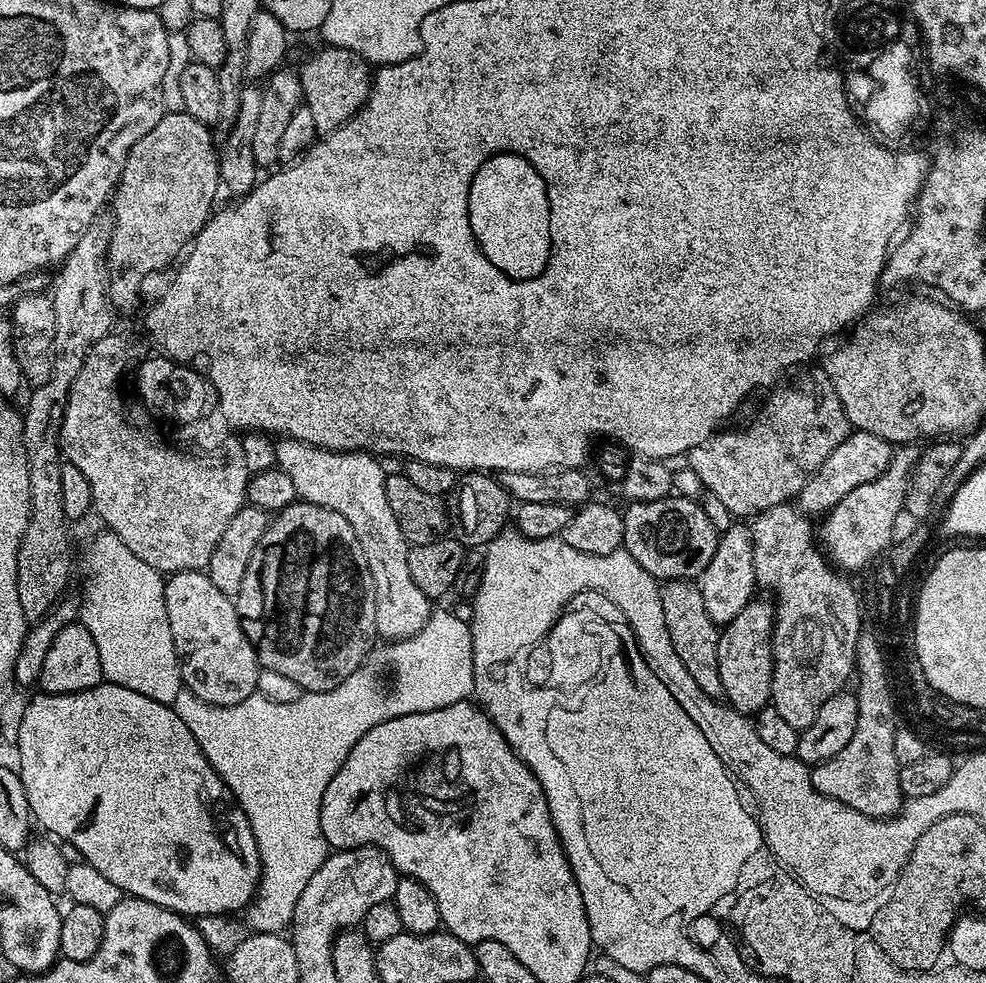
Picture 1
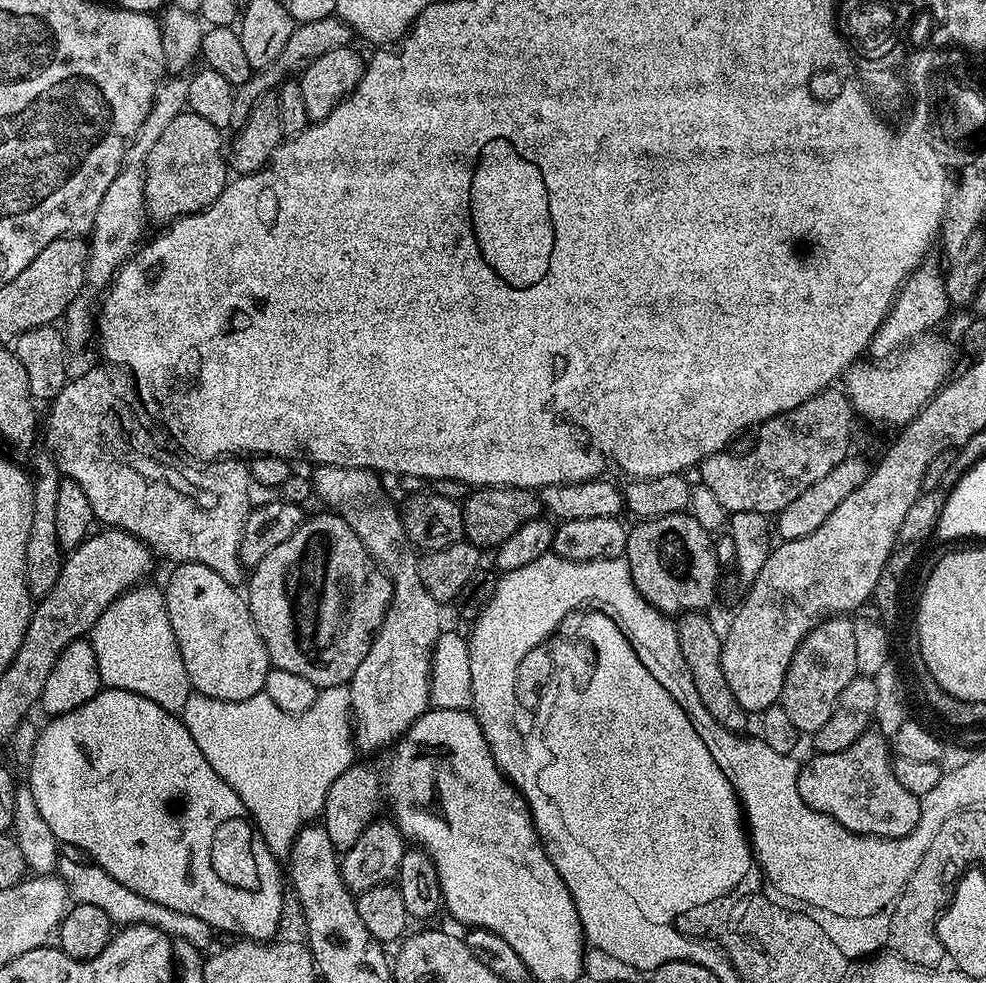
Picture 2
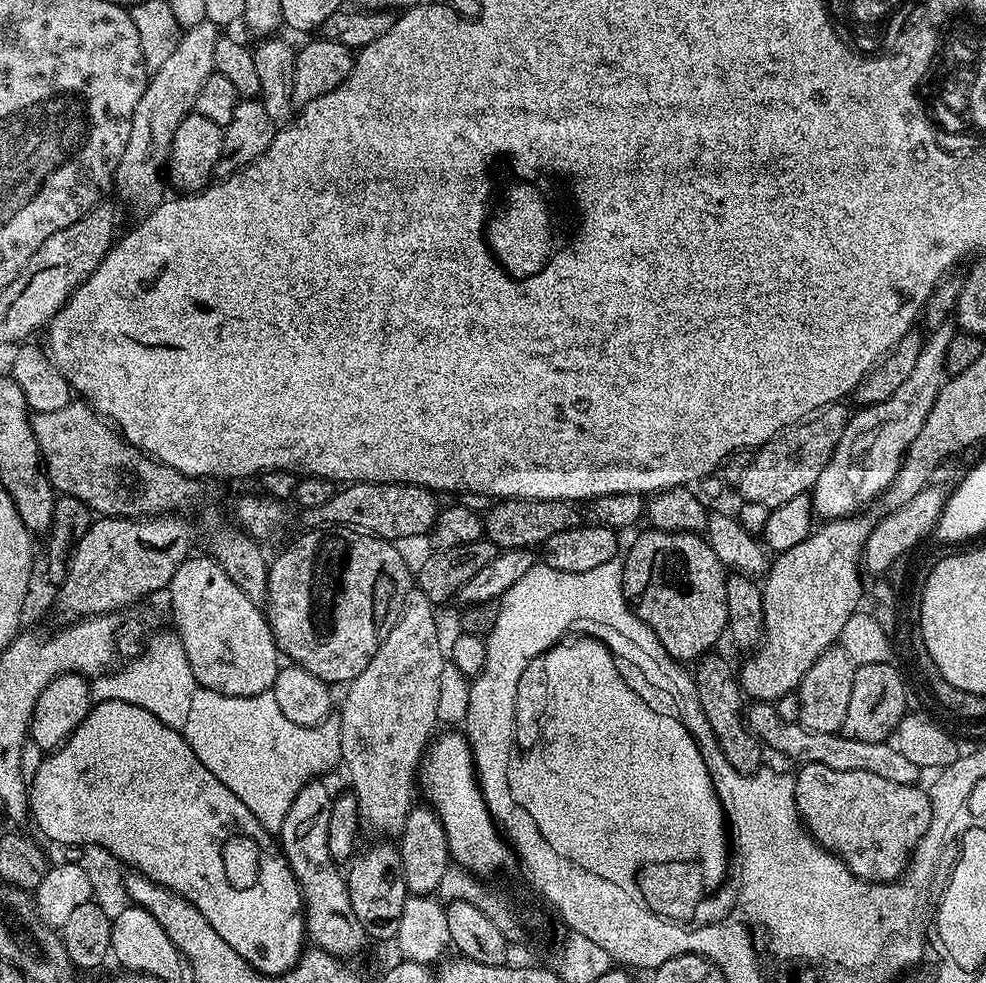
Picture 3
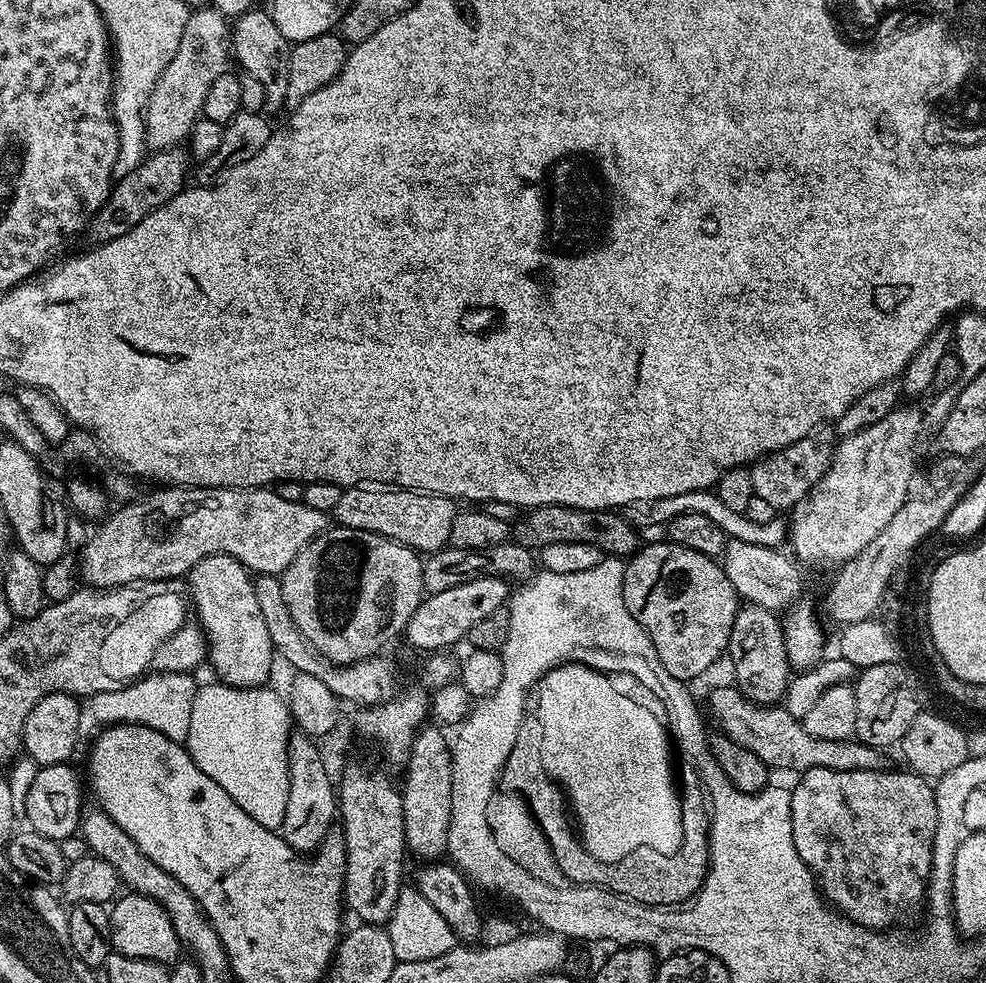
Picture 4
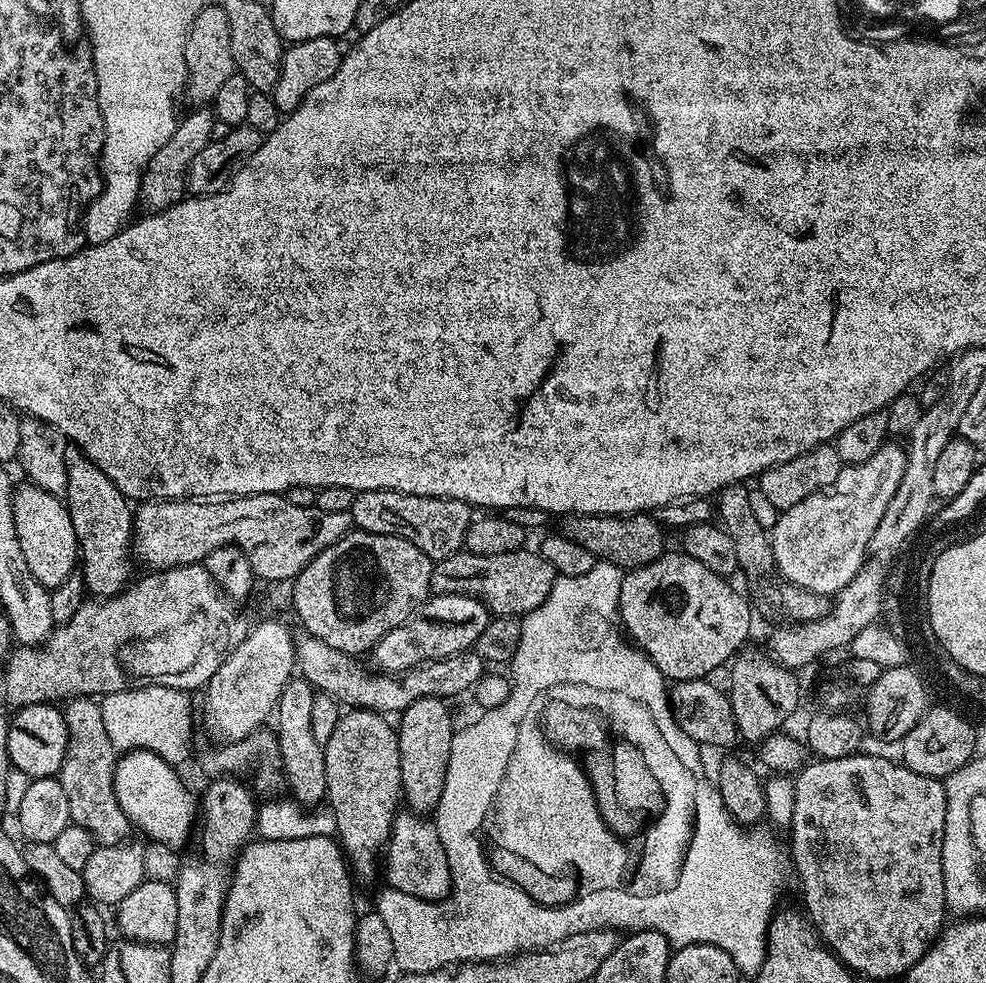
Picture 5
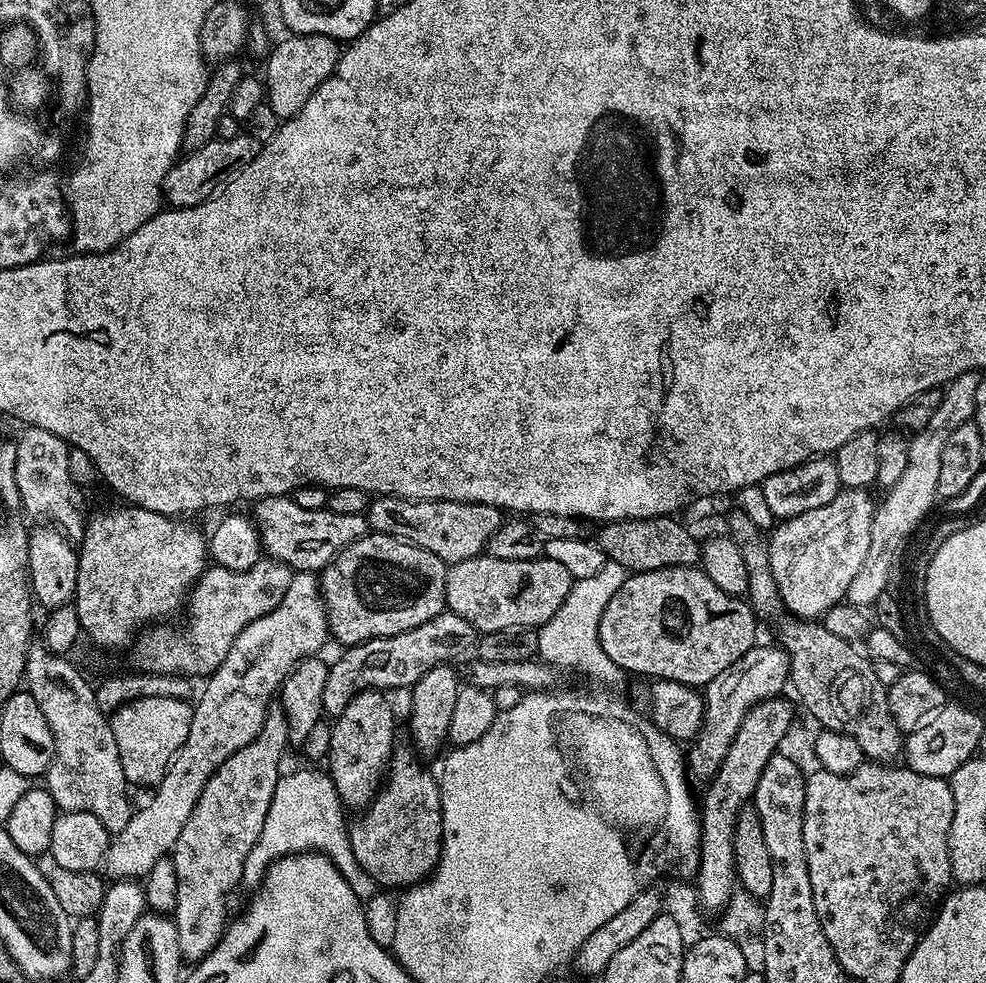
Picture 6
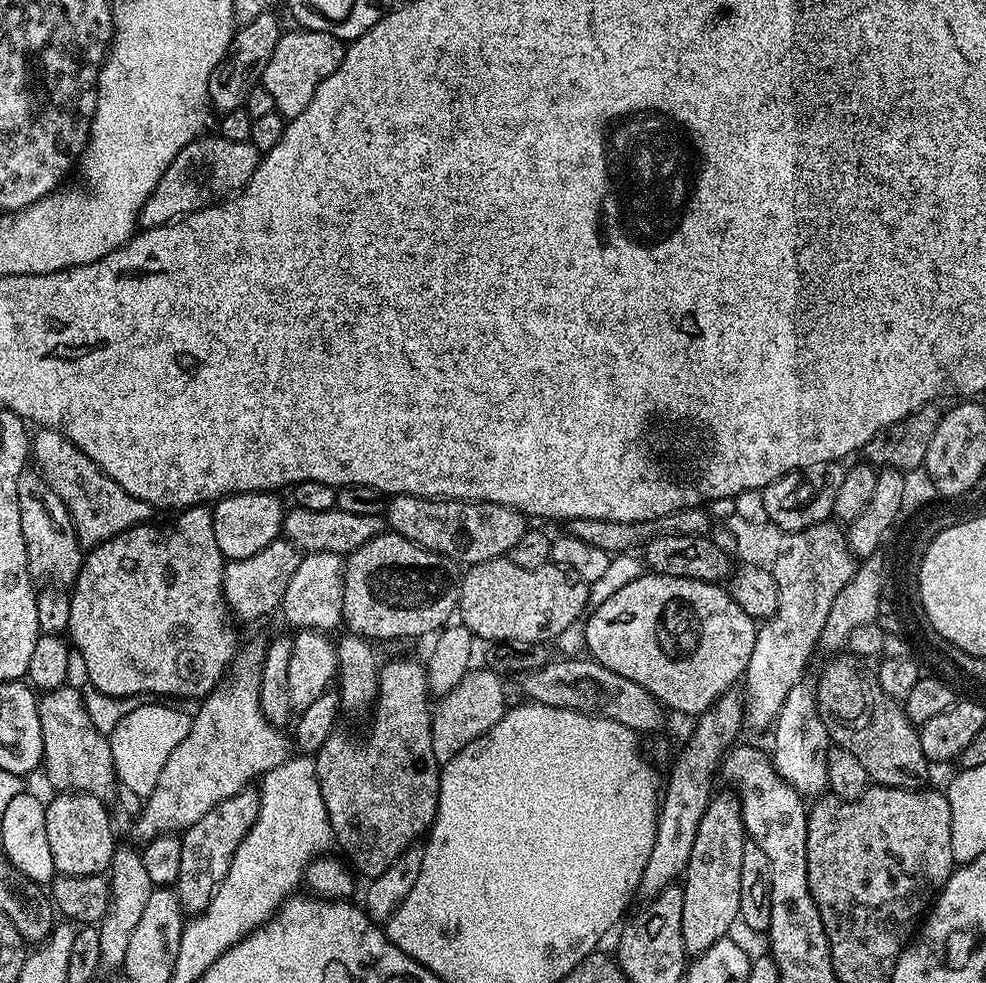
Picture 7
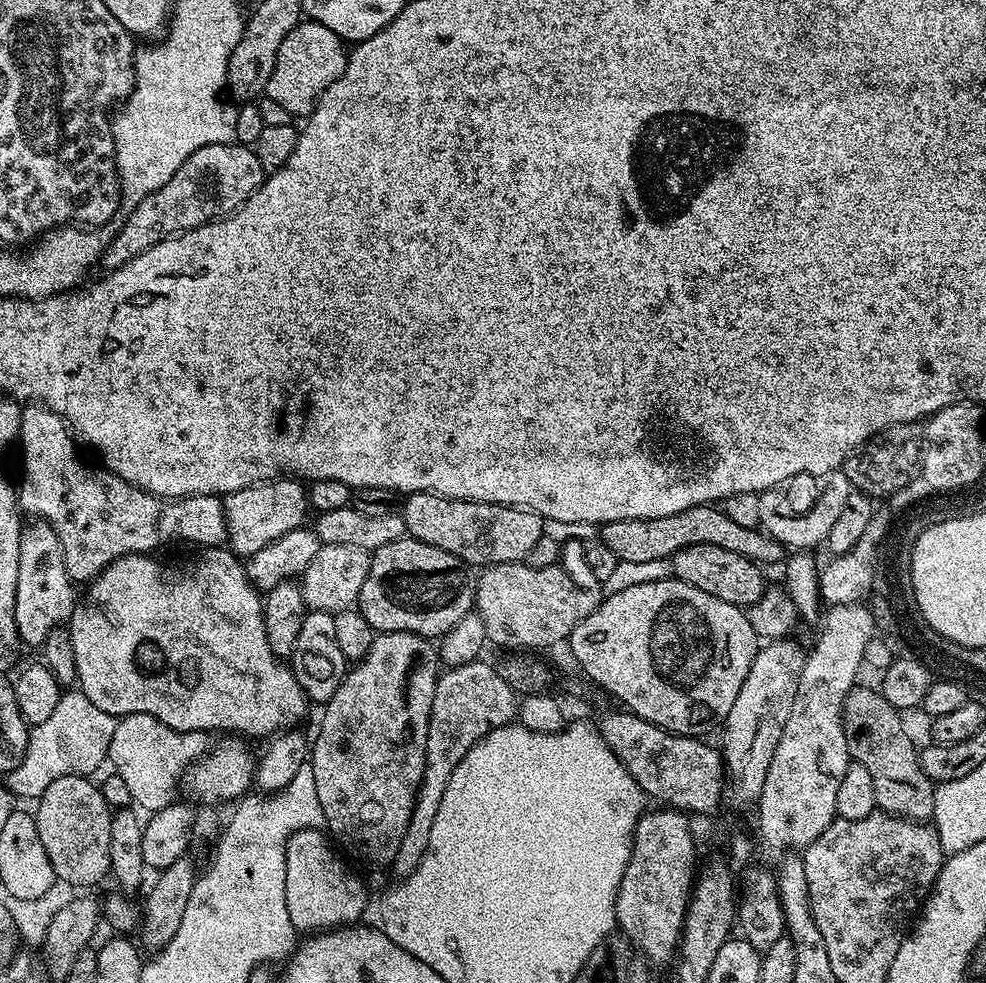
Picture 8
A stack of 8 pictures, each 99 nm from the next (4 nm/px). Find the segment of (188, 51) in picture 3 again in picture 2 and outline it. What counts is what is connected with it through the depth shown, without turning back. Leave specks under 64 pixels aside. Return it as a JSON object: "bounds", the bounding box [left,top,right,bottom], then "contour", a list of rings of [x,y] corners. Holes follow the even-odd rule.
{"bounds":[84,78,188,290],"contour":[[[168,78],[161,83],[156,92],[154,102],[150,106],[150,114],[146,114],[146,122],[138,130],[138,134],[128,145],[128,152],[124,155],[124,162],[120,165],[114,182],[106,189],[106,195],[98,205],[98,214],[94,214],[94,226],[90,233],[88,245],[88,261],[84,267],[84,279],[87,287],[104,290],[112,283],[125,260],[136,251],[141,243],[140,235],[144,232],[144,163],[154,150],[154,142],[162,136],[162,130],[180,112],[188,106],[188,80],[184,78]],[[172,79],[172,80],[171,80]],[[92,239],[92,240],[91,240]],[[140,240],[140,241],[139,241]]]}

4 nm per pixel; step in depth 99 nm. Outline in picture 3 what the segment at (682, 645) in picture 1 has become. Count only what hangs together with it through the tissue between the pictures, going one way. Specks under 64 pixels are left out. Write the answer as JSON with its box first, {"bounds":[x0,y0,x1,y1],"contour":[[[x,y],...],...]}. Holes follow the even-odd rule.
{"bounds":[694,654,766,776],"contour":[[[704,654],[695,661],[694,679],[698,702],[702,706],[702,714],[706,714],[706,722],[710,722],[710,730],[714,734],[722,754],[726,754],[726,760],[730,762],[730,766],[734,766],[734,770],[740,775],[749,776],[751,772],[760,771],[765,763],[766,752],[759,738],[748,728],[746,704],[742,699],[737,673],[722,657],[714,655],[716,654]]]}

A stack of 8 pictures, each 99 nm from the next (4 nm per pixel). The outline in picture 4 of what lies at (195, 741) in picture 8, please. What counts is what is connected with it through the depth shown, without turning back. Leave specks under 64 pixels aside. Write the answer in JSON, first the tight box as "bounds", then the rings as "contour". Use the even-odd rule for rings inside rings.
{"bounds":[91,670,198,744],"contour":[[[163,670],[145,674],[122,690],[99,692],[91,696],[92,716],[100,726],[141,724],[150,730],[158,730],[158,734],[166,734],[166,738],[174,742],[184,744],[190,734],[190,710],[194,706],[194,694],[198,687],[198,680],[194,677],[186,672]]]}

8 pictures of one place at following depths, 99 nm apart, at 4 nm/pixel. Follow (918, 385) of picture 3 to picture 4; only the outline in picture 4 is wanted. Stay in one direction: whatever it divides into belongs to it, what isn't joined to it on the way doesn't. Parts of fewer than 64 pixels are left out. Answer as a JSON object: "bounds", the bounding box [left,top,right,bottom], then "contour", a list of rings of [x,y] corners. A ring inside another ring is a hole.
{"bounds":[790,407,926,566],"contour":[[[896,407],[893,412],[886,414],[886,418],[882,418],[879,422],[874,422],[874,426],[866,426],[866,430],[858,430],[854,434],[843,437],[836,445],[836,452],[832,455],[832,465],[828,467],[826,474],[817,482],[814,490],[810,490],[808,497],[801,504],[791,509],[790,552],[801,565],[833,564],[833,566],[839,566],[848,560],[855,560],[859,552],[866,550],[866,546],[870,546],[870,542],[874,542],[874,538],[878,538],[878,534],[882,534],[882,530],[886,530],[890,518],[894,518],[894,514],[898,514],[898,510],[902,510],[902,506],[910,498],[908,490],[912,486],[912,475],[916,472],[916,443],[920,440],[920,431],[925,431],[926,425],[924,423],[924,412],[921,409],[904,407]]]}

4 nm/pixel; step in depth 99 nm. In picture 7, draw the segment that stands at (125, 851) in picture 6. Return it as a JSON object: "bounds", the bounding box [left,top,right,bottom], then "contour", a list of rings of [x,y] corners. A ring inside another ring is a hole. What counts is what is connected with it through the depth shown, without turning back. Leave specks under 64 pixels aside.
{"bounds":[135,552,344,842],"contour":[[[310,552],[301,559],[298,570],[294,570],[294,578],[290,578],[290,586],[286,586],[282,613],[284,620],[292,630],[319,630],[331,633],[331,628],[341,627],[344,619],[344,560],[329,552]],[[256,640],[250,641],[245,648],[243,645],[224,679],[210,695],[199,701],[200,709],[192,716],[190,734],[186,734],[186,738],[174,746],[174,754],[166,758],[166,766],[162,766],[162,774],[158,774],[158,786],[143,801],[143,808],[135,817],[136,836],[140,842],[153,840],[161,834],[183,833],[185,828],[194,826],[202,814],[210,814],[218,802],[232,798],[243,788],[259,781],[265,772],[290,759],[289,737],[287,740],[281,729],[272,727],[260,709],[260,667],[264,663],[264,650],[265,645]]]}

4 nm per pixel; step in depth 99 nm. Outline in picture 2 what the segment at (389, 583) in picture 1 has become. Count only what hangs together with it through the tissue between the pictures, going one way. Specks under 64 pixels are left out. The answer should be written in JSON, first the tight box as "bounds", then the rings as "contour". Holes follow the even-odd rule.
{"bounds":[310,464,442,753],"contour":[[[325,464],[319,465],[315,469],[316,473],[311,473],[310,479],[312,486],[317,497],[321,496],[326,503],[329,504],[329,509],[335,510],[337,513],[343,514],[346,523],[354,530],[354,534],[358,534],[358,538],[362,542],[362,546],[366,546],[369,554],[376,559],[377,564],[383,568],[384,573],[392,579],[392,602],[389,604],[384,621],[380,627],[380,631],[376,633],[376,639],[372,641],[370,650],[366,654],[366,658],[362,658],[362,666],[358,666],[358,670],[354,670],[352,679],[347,685],[348,693],[352,699],[352,719],[354,721],[354,743],[361,753],[363,752],[376,752],[379,748],[395,745],[396,741],[403,736],[404,731],[415,722],[424,712],[427,712],[430,707],[432,698],[432,648],[436,645],[436,640],[441,634],[442,625],[440,625],[440,612],[442,606],[434,598],[430,598],[430,590],[426,590],[426,586],[422,586],[422,578],[420,577],[420,561],[418,559],[417,549],[408,541],[408,535],[404,529],[403,519],[388,504],[383,504],[380,501],[380,480],[381,477],[377,473],[369,472],[366,468],[339,468],[338,466],[326,466]]]}

